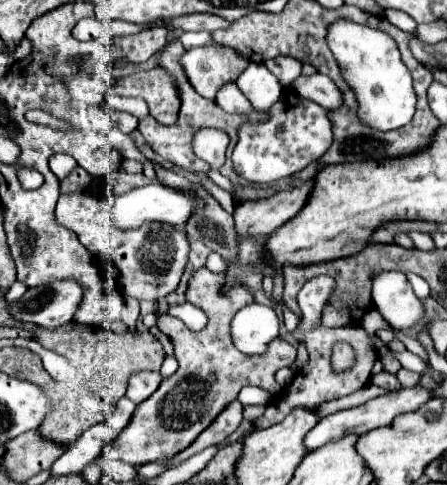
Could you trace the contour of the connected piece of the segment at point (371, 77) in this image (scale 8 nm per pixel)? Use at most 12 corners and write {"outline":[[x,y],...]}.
{"outline":[[350,19],[328,25],[328,47],[358,115],[398,129],[416,109],[396,41]]}

